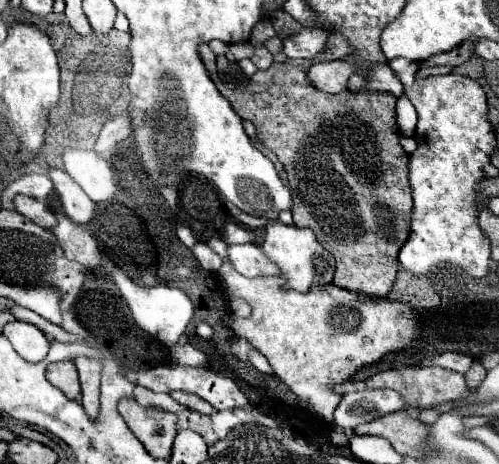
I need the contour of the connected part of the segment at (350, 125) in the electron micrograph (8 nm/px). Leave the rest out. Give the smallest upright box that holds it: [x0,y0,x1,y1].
[225,59,413,297]

